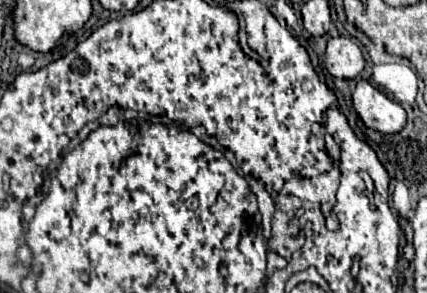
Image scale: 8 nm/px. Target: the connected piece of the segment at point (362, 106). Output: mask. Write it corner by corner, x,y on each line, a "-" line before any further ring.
366,80
358,82
352,100
356,102
358,116
370,130
396,134
406,126
406,110
402,108
402,104
390,100

